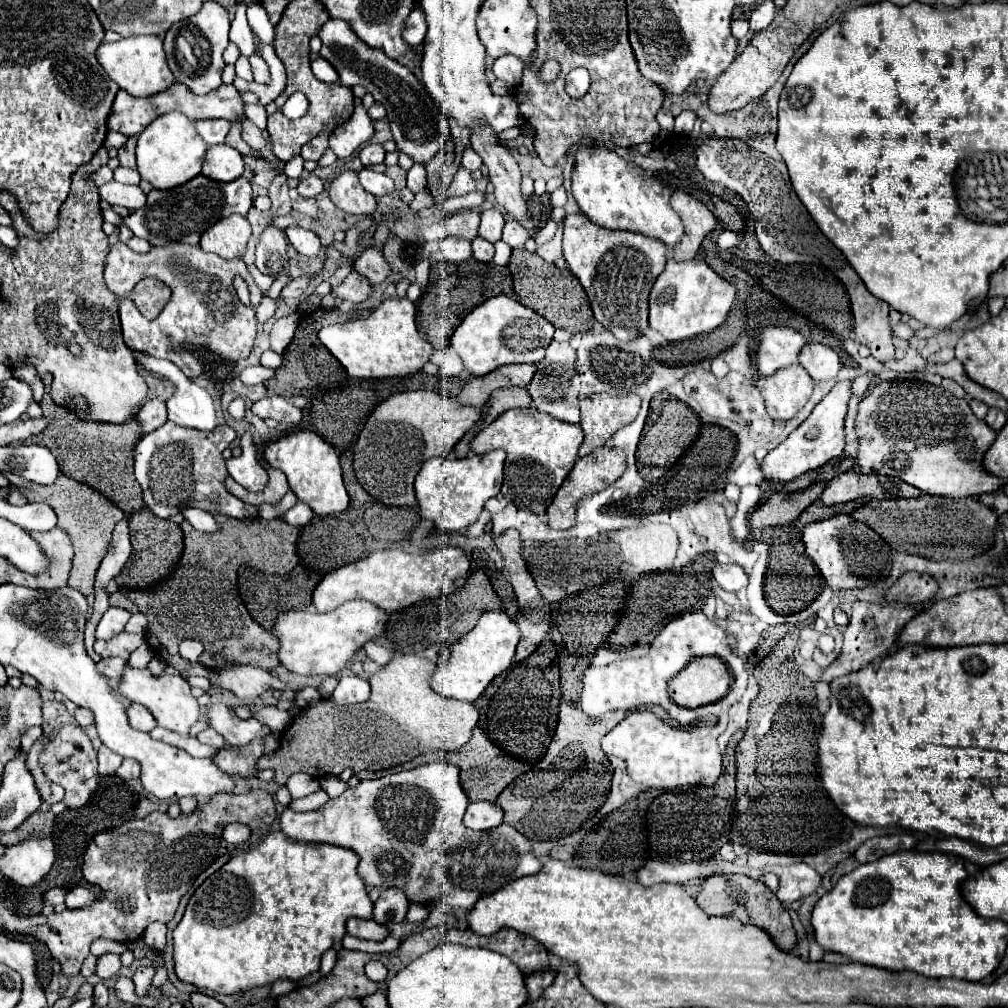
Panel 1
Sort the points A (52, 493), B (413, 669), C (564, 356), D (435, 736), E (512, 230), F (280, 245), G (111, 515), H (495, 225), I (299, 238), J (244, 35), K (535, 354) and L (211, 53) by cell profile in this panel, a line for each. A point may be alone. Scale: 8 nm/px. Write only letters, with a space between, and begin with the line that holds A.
A G
B D
C
E
F
H
I
J
K
L

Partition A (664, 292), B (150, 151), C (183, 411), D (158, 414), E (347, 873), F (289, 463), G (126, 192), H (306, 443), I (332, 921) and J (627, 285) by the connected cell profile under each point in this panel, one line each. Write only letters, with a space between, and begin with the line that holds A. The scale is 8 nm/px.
A
B
C
D
E I
F H
G
J

